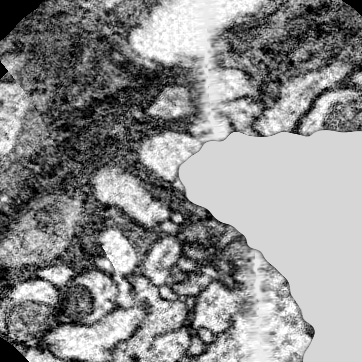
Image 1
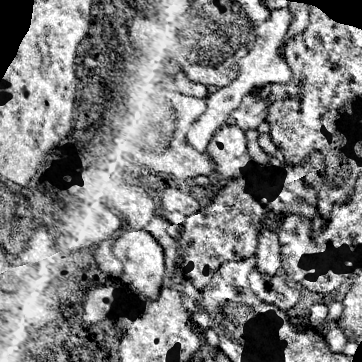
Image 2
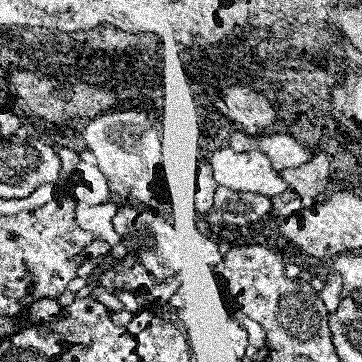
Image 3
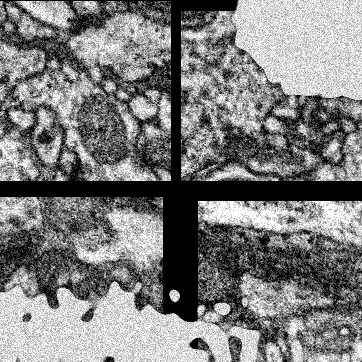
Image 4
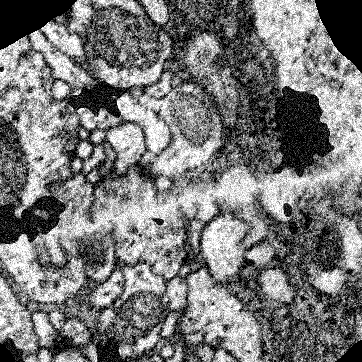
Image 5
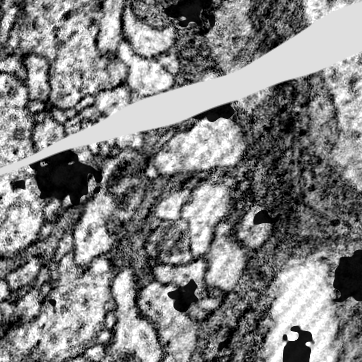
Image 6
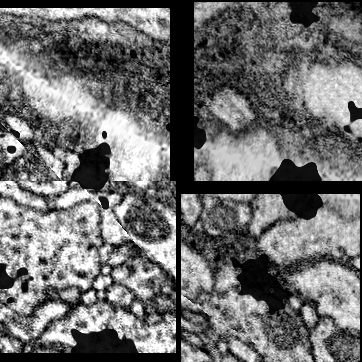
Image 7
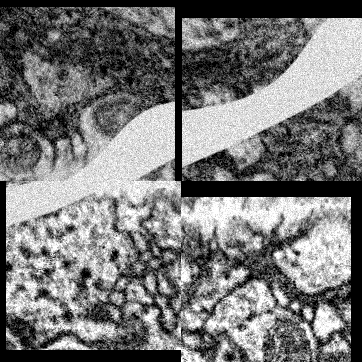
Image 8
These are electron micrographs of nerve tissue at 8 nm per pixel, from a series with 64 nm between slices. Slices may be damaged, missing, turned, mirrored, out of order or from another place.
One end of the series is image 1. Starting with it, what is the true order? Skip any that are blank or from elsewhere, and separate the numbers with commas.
1, 6, 7, 3, 8, 4, 2, 5

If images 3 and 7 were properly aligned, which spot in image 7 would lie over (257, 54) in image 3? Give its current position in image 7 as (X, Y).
(249, 46)

